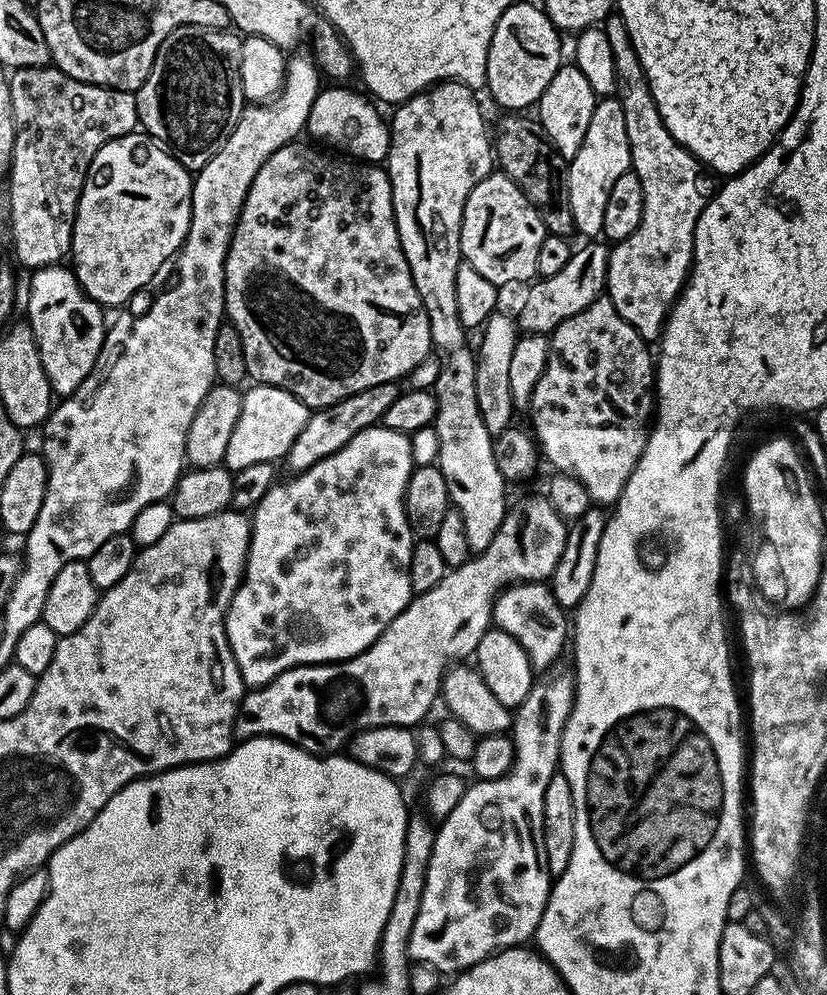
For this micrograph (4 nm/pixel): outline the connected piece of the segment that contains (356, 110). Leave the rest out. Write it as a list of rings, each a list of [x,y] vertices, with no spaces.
[[[348,86],[328,87],[321,90],[318,98],[314,98],[314,106],[310,106],[307,135],[312,135],[313,141],[321,140],[316,141],[321,145],[329,144],[324,146],[356,162],[387,161],[390,128],[385,117],[384,120],[380,117],[379,110],[375,108],[377,105],[363,91],[351,92],[344,88]]]

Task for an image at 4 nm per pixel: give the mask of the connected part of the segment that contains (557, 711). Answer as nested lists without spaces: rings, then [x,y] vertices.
[[[549,671],[541,675],[533,683],[530,694],[522,701],[520,707],[515,709],[514,719],[510,729],[512,745],[516,747],[516,757],[512,768],[502,778],[497,780],[476,780],[472,785],[465,787],[462,794],[462,802],[450,810],[445,820],[439,821],[436,830],[436,841],[434,842],[434,854],[430,854],[430,866],[426,870],[426,890],[422,890],[422,906],[418,910],[418,918],[414,918],[414,930],[410,934],[410,946],[408,955],[415,963],[427,964],[441,974],[459,974],[466,968],[473,968],[478,962],[482,962],[487,956],[502,948],[514,948],[524,946],[536,935],[536,928],[540,924],[542,914],[548,905],[548,894],[550,891],[550,877],[546,866],[546,854],[544,853],[544,819],[542,818],[542,798],[546,798],[546,786],[550,778],[558,771],[560,763],[560,739],[564,733],[564,727],[568,721],[568,715],[572,709],[572,698],[574,695],[574,676],[571,671],[556,672]]]

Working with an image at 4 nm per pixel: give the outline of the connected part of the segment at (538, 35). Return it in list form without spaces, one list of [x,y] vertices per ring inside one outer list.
[[[517,2],[510,6],[498,18],[498,26],[494,26],[494,38],[490,38],[490,54],[486,58],[486,92],[492,95],[492,100],[500,110],[528,110],[528,107],[539,105],[542,94],[546,86],[550,86],[550,78],[562,66],[560,60],[560,39],[561,33],[550,22],[550,18],[543,10],[539,3],[524,4]]]

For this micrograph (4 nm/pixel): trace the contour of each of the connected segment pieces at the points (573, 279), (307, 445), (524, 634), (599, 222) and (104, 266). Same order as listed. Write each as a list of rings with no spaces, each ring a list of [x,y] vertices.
[[[584,242],[581,248],[579,245],[573,251],[570,262],[566,262],[566,267],[558,270],[558,274],[533,279],[527,285],[528,293],[520,304],[519,331],[524,334],[550,334],[562,322],[566,322],[566,318],[574,318],[574,314],[586,310],[590,302],[601,299],[608,282],[609,251],[607,243]]]
[[[399,383],[379,384],[370,390],[362,390],[342,402],[333,404],[330,408],[317,408],[309,415],[306,426],[298,438],[294,438],[294,446],[290,446],[286,457],[288,472],[295,474],[305,472],[314,462],[322,462],[330,454],[342,450],[354,434],[362,430],[379,425],[384,419],[386,410],[390,410],[390,402],[394,402],[400,397],[402,388]]]
[[[517,582],[509,584],[497,596],[492,607],[492,623],[495,627],[510,634],[526,650],[533,669],[544,674],[553,667],[560,655],[565,655],[566,641],[570,636],[570,620],[565,609],[554,598],[551,587],[544,582]]]
[[[615,98],[597,99],[594,114],[590,114],[590,126],[586,126],[586,138],[578,146],[578,154],[566,164],[566,203],[574,214],[576,232],[584,238],[596,238],[604,231],[606,202],[610,190],[622,174],[632,167],[630,142],[626,138],[626,117],[622,114],[622,102]]]
[[[140,130],[106,142],[106,146],[94,154],[74,218],[70,253],[78,282],[89,298],[101,306],[124,304],[155,278],[156,271],[167,260],[169,263],[175,257],[190,226],[192,182],[189,169],[182,167],[167,150]]]

